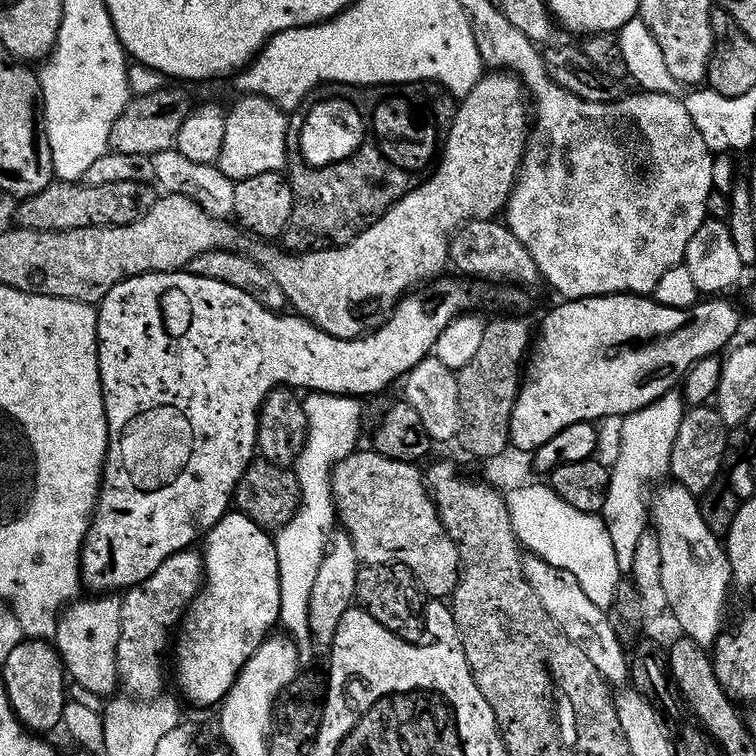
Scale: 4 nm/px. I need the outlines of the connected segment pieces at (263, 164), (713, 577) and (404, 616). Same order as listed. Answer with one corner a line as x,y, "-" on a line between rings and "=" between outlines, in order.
240,94
237,97
224,118
222,148
216,159
216,167
234,182
263,172
280,172
290,155
285,109
266,96
=
679,482
661,483
660,489
650,496
650,524
658,538
658,547
662,553
662,586
666,590
666,602
670,616
676,619
679,631
694,642
705,646
715,645
720,633
725,631
724,607
728,604
728,584
733,583
732,571
728,565
729,553
724,553
721,537
715,536
706,526
700,513
700,501
686,486
=
366,564
356,569
355,603
374,618
399,640
416,642
425,635
424,605
425,593
405,564

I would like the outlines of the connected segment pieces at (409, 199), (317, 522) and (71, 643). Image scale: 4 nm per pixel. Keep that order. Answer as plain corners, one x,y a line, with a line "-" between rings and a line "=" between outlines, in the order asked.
492,70
487,74
481,75
480,81
477,82
472,89
455,105
452,113
452,125
448,131
448,136
442,142
442,151
438,157
438,163
435,165
434,171
429,175
427,180
421,182
417,188
410,189
405,196
398,198
392,205
382,213
369,228
362,230
362,234
358,234
354,239
346,241
345,244
335,246
316,246
313,252
283,252
280,248
271,248
271,243
260,242
254,251
254,259
262,265
270,274
270,278
274,278
274,282
278,282
278,286
282,286
282,294
285,301
292,304
291,311
295,315
303,316
314,326
318,326
326,334
330,334
339,340
353,340
359,336
364,336
370,331
380,327
387,320
393,308
400,300
400,297
421,287
425,282
431,281
433,278
439,277
444,267
449,267
448,244
461,225
467,223
468,220
490,220
497,215
496,211
503,209
508,203
508,196
512,192
512,187
516,184
516,178
520,171
520,160
524,156
524,150
528,143
528,133
530,131
530,108
526,103
526,92
519,80
510,72
503,70
=
309,391
303,397
303,402
308,423
308,437
294,465
300,487
300,505
294,518
290,518
290,522
281,526
275,533
274,539
280,579
278,624
295,642
297,654
301,658
308,658
308,655
314,652
314,641
308,621
310,590
314,590
314,578
318,575
318,566
322,566
322,558
328,551
330,537
338,524
336,503
332,500
332,468
342,458
357,451
356,435
360,432
361,401
355,396
335,396
325,392
=
104,596
90,598
77,599
61,611
56,621
54,644
71,681
77,687
91,690
102,698
111,695
118,686
116,652
120,633
119,601

